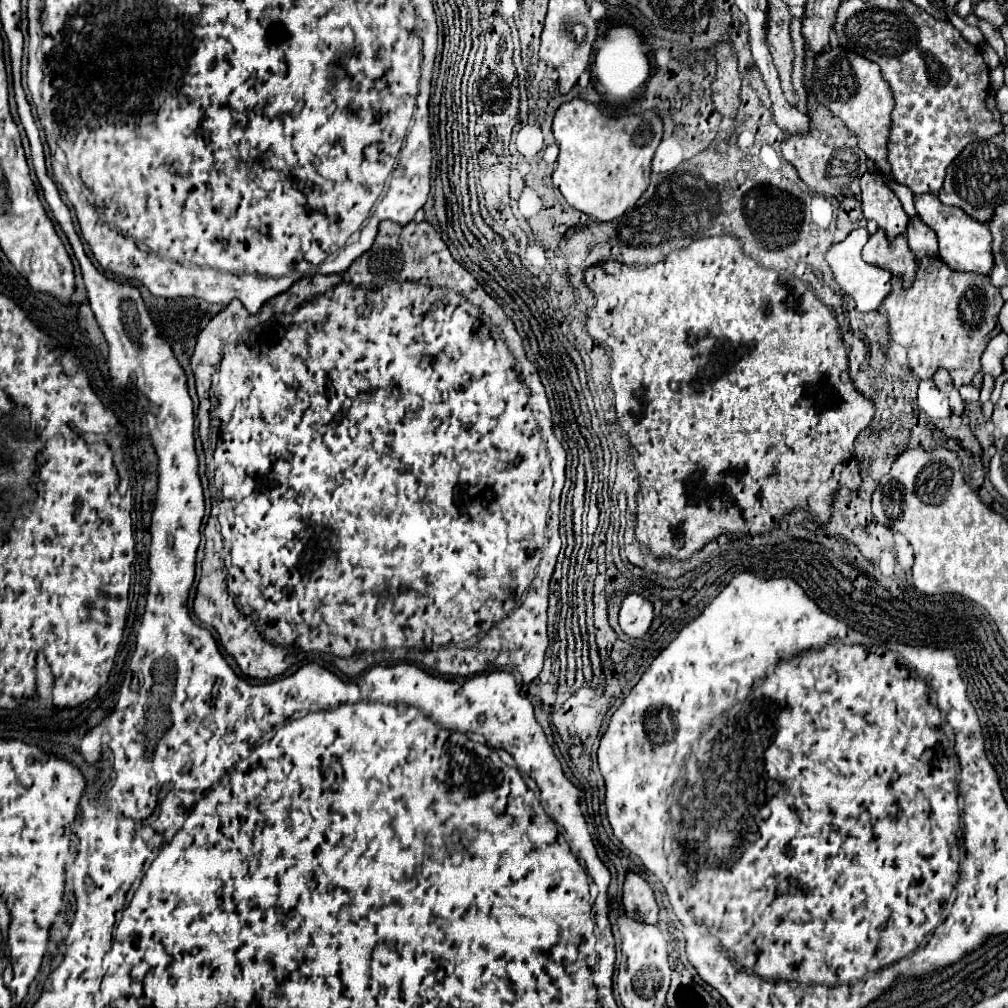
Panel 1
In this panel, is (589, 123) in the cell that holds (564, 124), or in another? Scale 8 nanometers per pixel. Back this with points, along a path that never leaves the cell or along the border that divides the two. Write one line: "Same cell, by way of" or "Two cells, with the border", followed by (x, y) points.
Same cell, by way of (565, 117)

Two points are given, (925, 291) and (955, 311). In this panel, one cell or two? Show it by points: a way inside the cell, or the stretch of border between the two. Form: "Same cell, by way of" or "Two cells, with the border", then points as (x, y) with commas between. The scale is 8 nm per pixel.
Same cell, by way of (941, 306)

